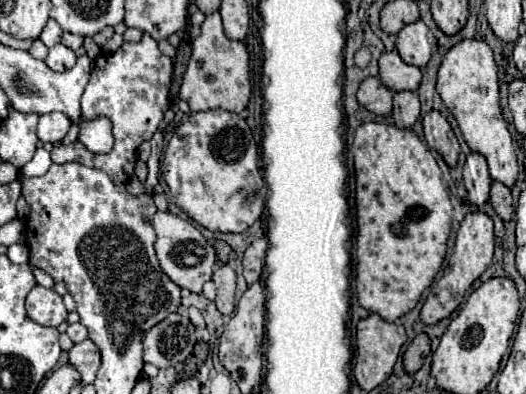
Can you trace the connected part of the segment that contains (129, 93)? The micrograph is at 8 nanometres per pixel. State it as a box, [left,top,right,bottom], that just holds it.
[51,34,173,184]

